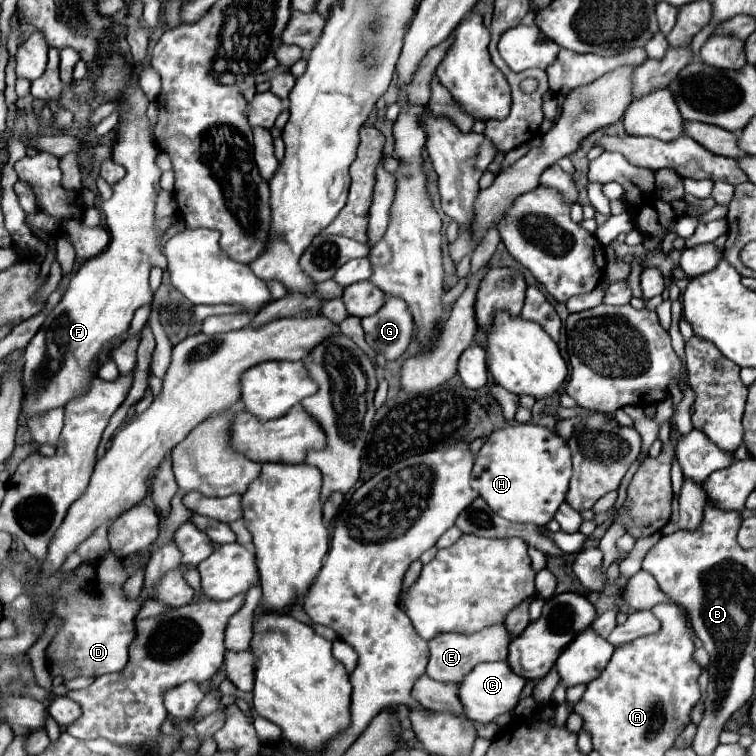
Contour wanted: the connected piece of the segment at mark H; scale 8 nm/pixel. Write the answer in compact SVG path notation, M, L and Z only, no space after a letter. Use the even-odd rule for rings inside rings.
M519 423L511 427L503 427L493 431L483 447L479 449L471 473L471 487L485 499L485 503L503 519L513 523L533 523L533 525L547 525L559 505L565 501L565 493L571 479L571 455L567 443L547 427Z

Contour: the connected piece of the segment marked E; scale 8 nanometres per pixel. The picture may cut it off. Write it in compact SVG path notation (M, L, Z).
M505 625L497 627L485 627L483 631L477 631L473 635L461 635L461 633L443 633L429 641L431 657L427 663L427 675L431 679L443 681L443 683L461 683L463 677L483 661L505 661L507 659L507 647L509 647L509 633Z

